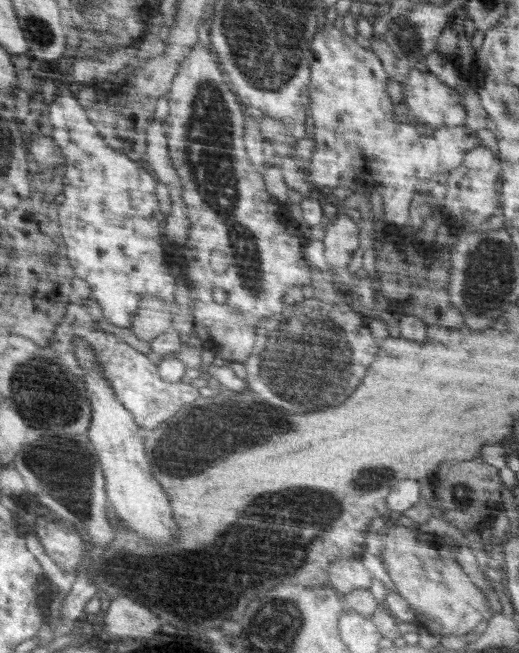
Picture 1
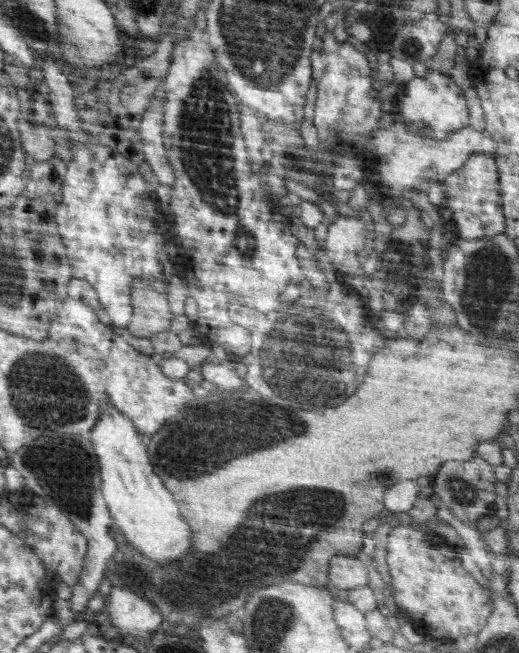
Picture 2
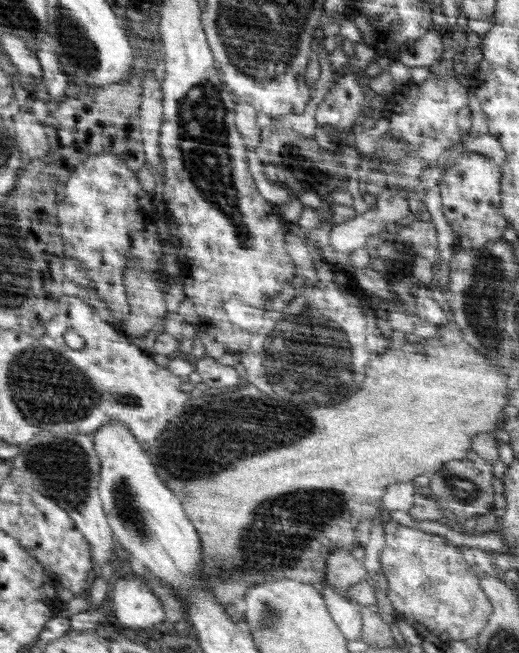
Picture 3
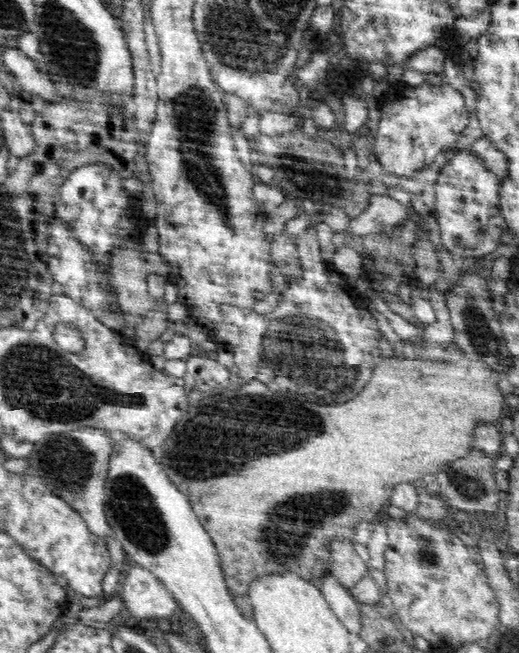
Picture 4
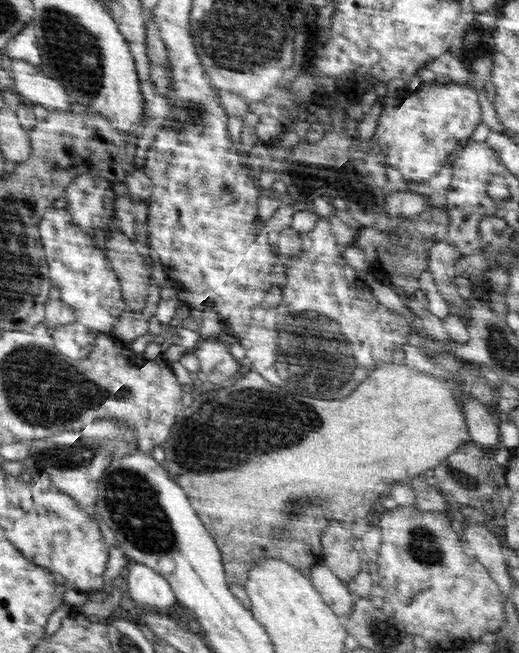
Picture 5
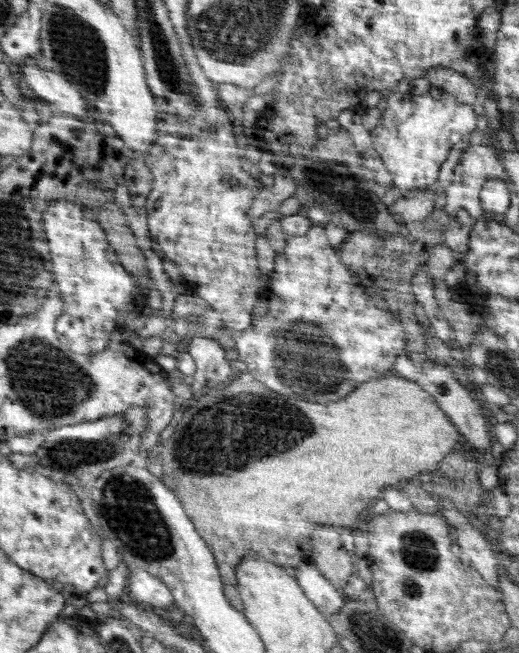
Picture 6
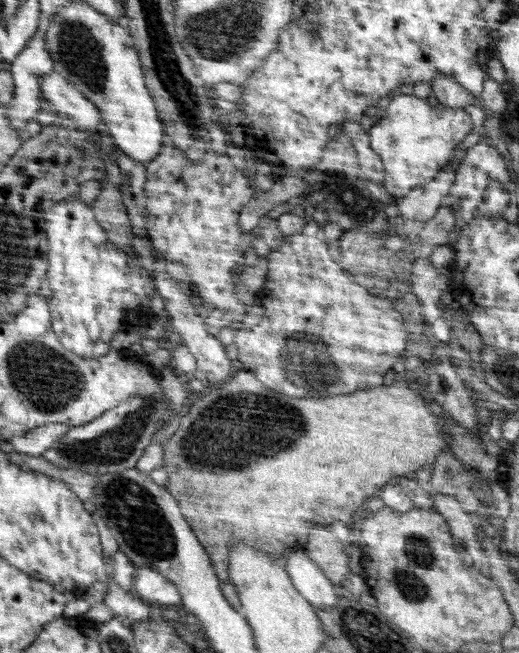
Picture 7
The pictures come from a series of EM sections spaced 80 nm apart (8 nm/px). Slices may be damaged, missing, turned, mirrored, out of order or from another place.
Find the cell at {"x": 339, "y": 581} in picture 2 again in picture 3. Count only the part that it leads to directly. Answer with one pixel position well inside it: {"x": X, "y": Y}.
{"x": 343, "y": 570}

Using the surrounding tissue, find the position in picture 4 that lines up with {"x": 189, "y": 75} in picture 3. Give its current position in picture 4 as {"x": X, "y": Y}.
{"x": 183, "y": 76}

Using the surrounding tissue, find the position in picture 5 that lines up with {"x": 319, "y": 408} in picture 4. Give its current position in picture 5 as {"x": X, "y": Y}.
{"x": 318, "y": 403}

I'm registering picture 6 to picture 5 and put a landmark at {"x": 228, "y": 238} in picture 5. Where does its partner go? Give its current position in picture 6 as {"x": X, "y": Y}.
{"x": 233, "y": 232}

